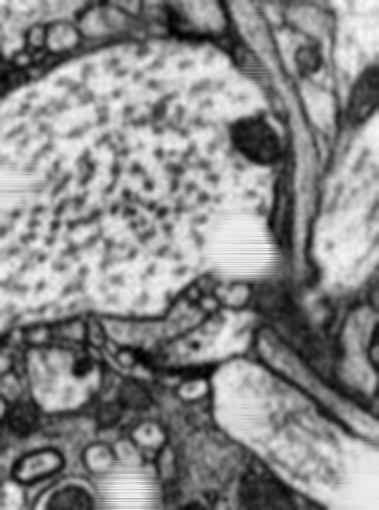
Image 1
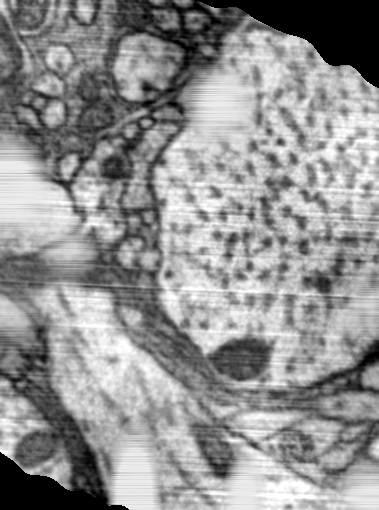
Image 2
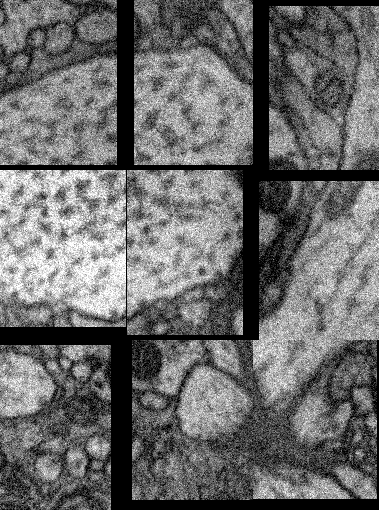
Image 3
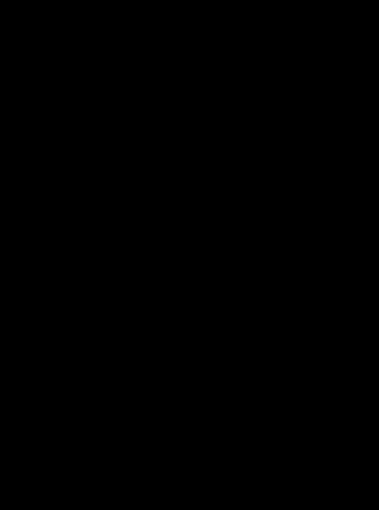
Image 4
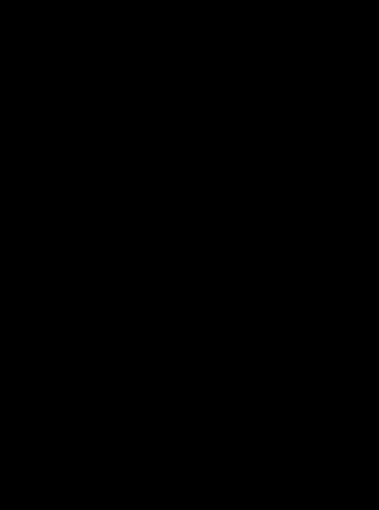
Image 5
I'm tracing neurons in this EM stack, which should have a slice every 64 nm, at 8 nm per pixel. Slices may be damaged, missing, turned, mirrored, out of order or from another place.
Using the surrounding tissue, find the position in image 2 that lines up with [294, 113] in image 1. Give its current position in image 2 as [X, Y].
[251, 401]

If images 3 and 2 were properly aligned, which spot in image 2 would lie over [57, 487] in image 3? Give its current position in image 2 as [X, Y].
[37, 61]

